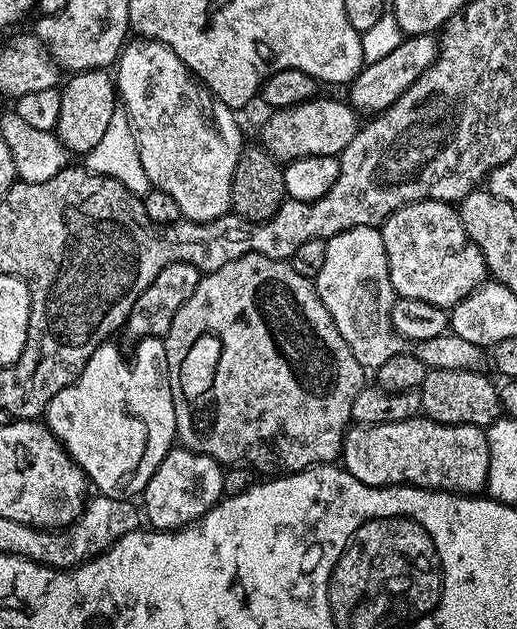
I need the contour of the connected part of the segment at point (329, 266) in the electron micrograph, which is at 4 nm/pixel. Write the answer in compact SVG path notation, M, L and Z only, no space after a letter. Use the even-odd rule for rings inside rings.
M364 225L348 229L328 238L325 241L325 246L327 247L327 256L315 279L317 294L319 299L323 299L323 307L327 307L335 327L339 327L339 335L343 335L347 347L351 347L351 355L355 355L355 359L360 363L362 369L375 371L383 362L391 359L391 355L402 352L403 349L403 338L393 330L391 323L395 294L387 267L387 251L383 247L380 228ZM371 291L383 291L381 299L375 299L375 295Z

